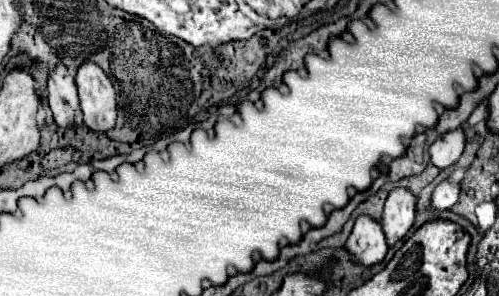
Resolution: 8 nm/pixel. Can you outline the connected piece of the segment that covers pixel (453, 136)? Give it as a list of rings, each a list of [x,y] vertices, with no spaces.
[[[464,128],[450,130],[450,132],[442,134],[442,136],[438,136],[434,140],[434,144],[430,146],[430,162],[440,170],[448,168],[454,162],[458,162],[458,158],[464,152],[464,146],[466,146]]]

